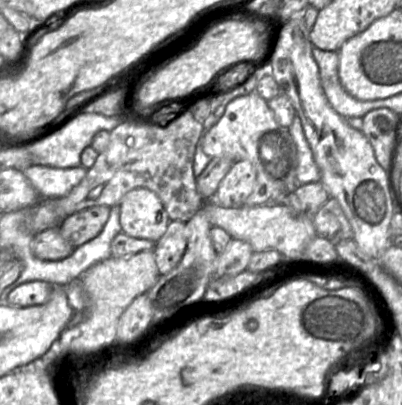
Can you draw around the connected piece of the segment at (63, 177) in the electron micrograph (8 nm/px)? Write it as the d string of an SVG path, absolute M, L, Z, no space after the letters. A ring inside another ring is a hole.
M31 165L23 174L39 193L41 198L62 198L86 176L87 169L82 165L73 168L54 168Z

